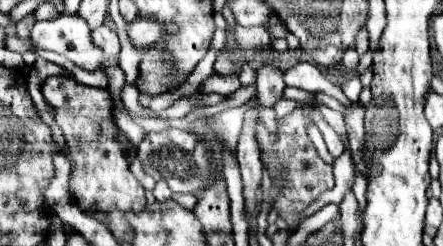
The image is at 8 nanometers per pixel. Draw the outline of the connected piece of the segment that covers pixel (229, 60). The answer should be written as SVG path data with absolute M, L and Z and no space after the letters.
M219 51L215 61L215 71L219 75L233 75L235 73L235 55L233 51Z

